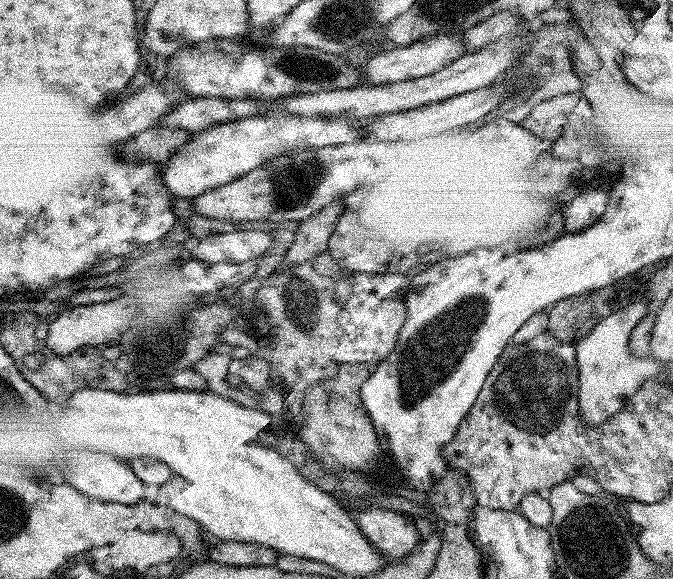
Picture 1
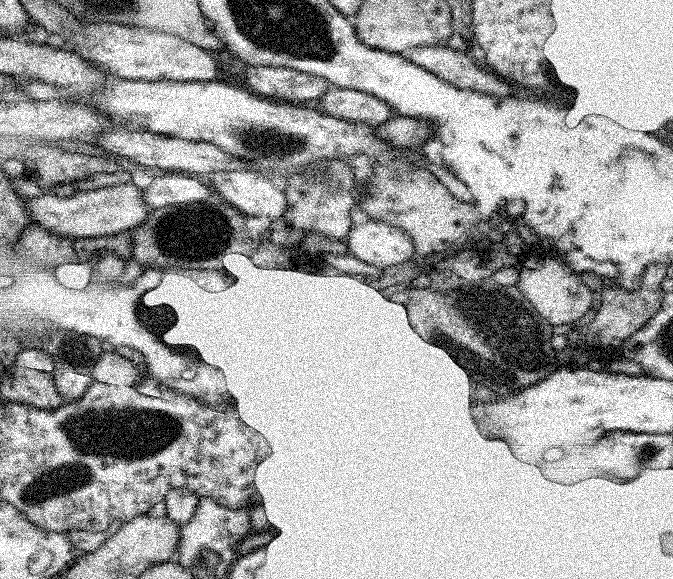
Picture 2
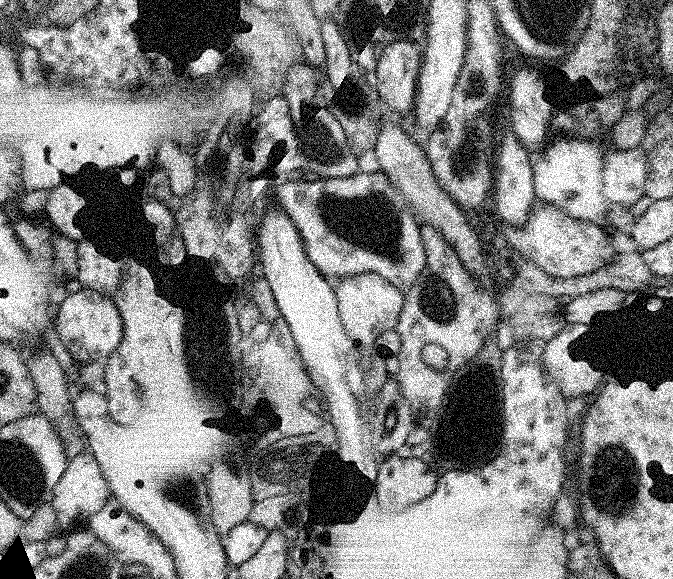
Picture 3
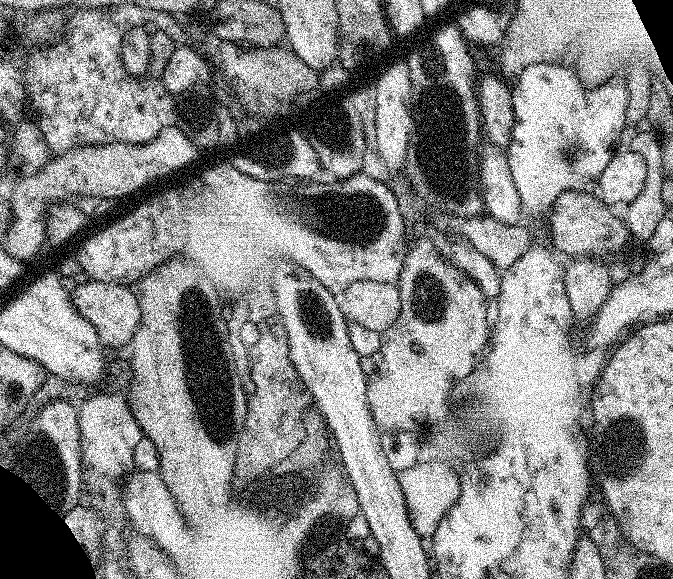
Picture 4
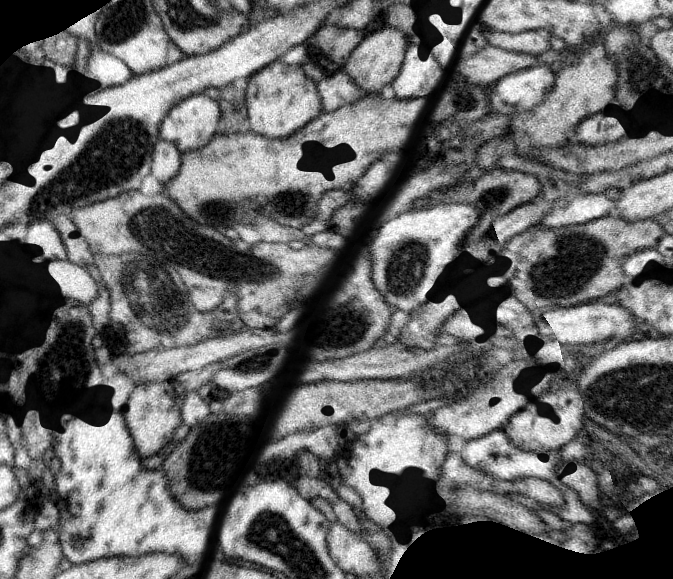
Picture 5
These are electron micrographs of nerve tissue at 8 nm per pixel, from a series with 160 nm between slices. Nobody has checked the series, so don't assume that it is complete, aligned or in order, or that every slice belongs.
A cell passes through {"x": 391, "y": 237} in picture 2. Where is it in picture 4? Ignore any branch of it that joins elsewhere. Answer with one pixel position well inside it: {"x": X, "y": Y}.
{"x": 376, "y": 307}

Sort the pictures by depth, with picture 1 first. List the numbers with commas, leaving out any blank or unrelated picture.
1, 2, 4, 3, 5

